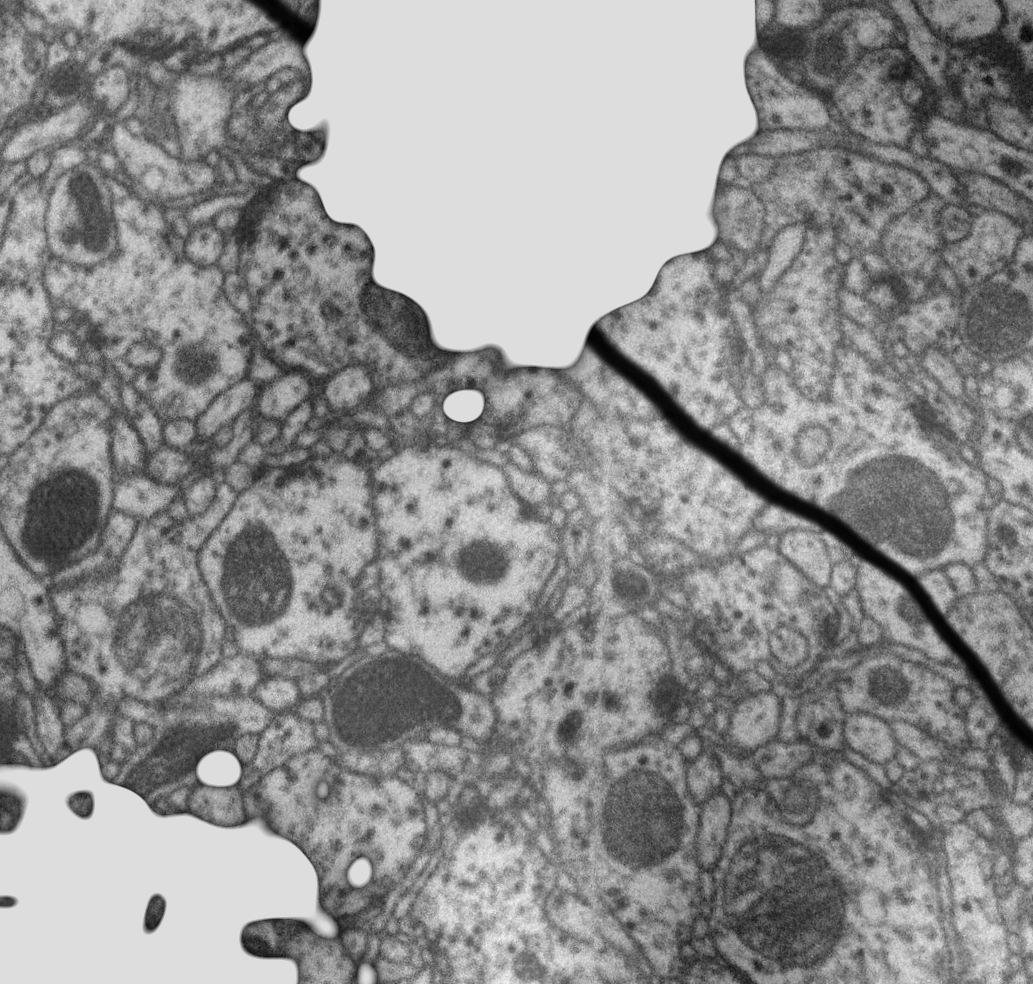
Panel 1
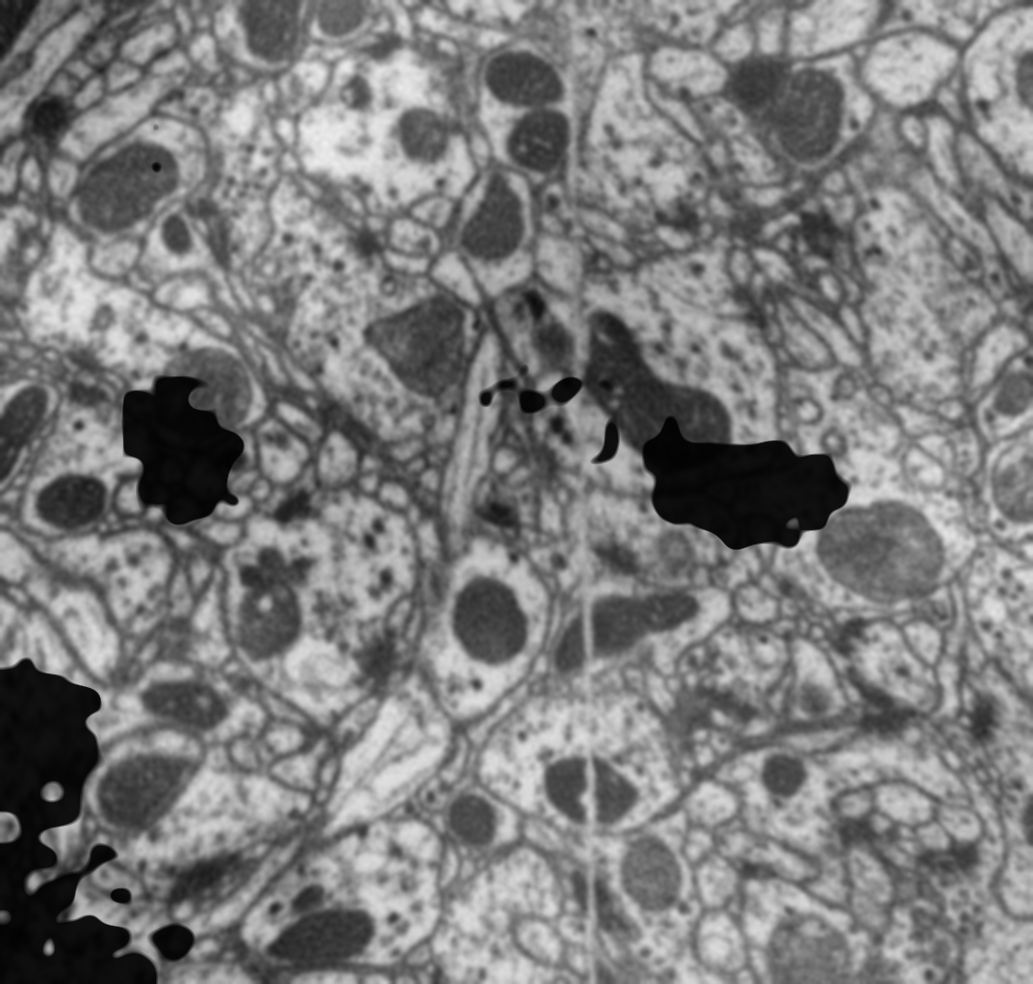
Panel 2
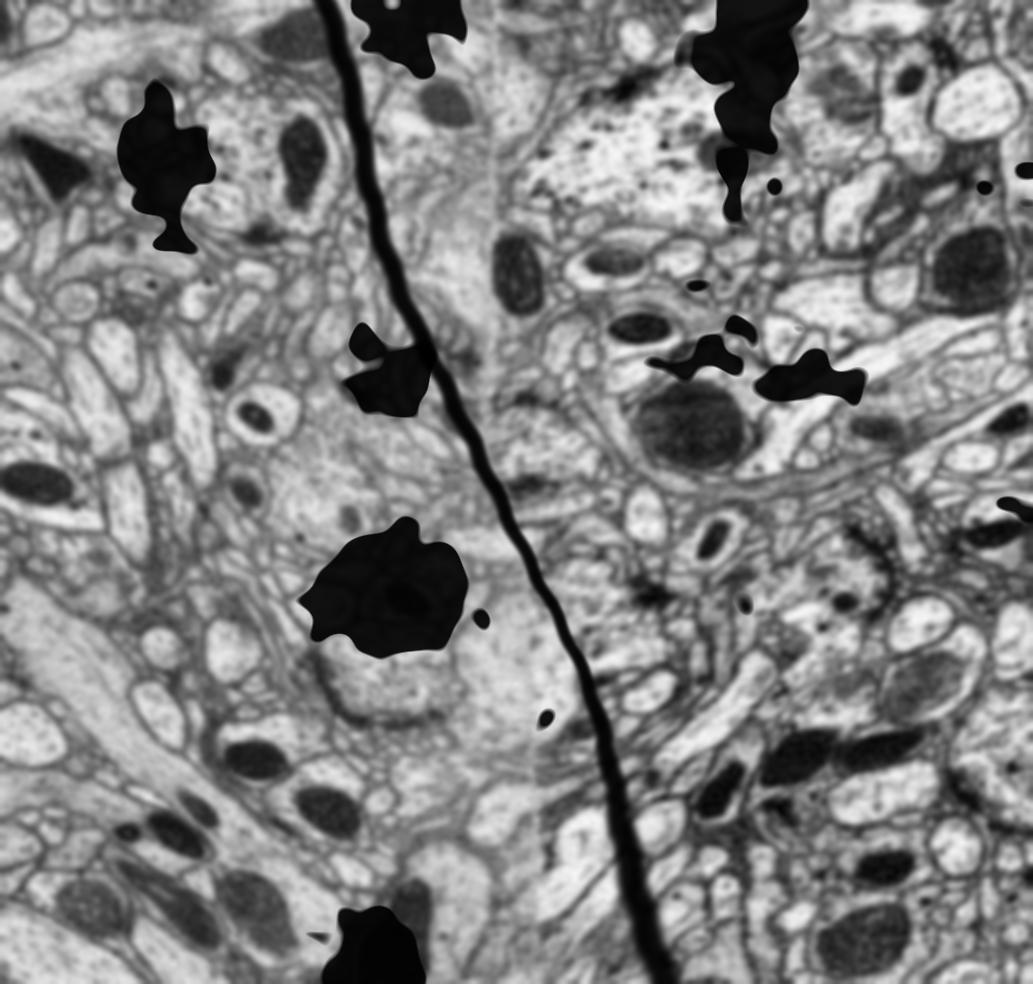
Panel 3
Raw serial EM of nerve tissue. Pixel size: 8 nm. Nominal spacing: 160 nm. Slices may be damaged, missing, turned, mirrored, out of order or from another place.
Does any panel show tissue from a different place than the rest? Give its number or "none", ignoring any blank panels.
3

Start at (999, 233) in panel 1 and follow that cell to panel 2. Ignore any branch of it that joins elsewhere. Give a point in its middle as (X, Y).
(1005, 342)

